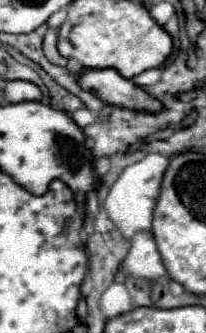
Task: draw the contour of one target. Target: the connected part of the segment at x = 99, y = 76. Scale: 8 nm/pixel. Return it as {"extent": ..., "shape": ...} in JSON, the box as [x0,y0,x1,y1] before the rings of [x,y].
{"extent":[79,69,163,115],"shape":[[[85,69],[79,77],[79,85],[85,91],[95,93],[107,105],[151,115],[163,111],[163,105],[155,97],[147,95],[147,91],[133,81],[121,77],[115,69]]]}

